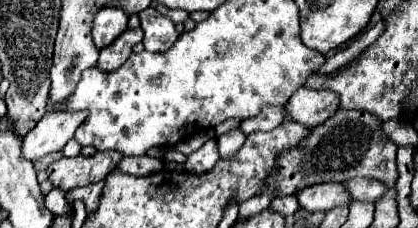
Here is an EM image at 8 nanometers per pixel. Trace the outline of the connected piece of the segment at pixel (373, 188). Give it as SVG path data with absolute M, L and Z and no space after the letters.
M353 178L353 180L345 182L345 186L353 194L355 200L371 202L371 204L375 204L379 198L383 198L387 194L387 186L383 186L383 182L375 182L369 178Z

